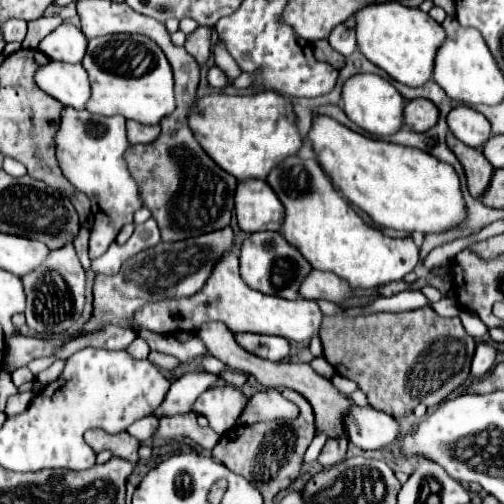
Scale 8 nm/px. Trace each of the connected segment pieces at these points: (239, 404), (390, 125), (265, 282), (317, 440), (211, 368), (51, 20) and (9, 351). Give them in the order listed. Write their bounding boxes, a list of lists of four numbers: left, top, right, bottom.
[[195,385,247,423],[343,73,405,137],[239,231,313,299],[303,433,327,465],[202,355,227,374],[23,17,63,49],[5,333,63,371]]

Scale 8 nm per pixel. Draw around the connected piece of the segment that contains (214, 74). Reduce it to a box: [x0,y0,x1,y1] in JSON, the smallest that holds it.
[207,67,229,89]

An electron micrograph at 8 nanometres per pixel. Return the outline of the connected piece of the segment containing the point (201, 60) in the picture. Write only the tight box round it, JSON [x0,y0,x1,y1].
[185,27,211,65]

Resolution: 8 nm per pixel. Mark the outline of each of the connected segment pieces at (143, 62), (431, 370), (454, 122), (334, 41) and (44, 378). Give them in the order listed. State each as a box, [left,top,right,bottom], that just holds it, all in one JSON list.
[[83,35,175,125],[319,307,477,419],[447,105,491,149],[329,25,357,55],[35,359,65,387]]

